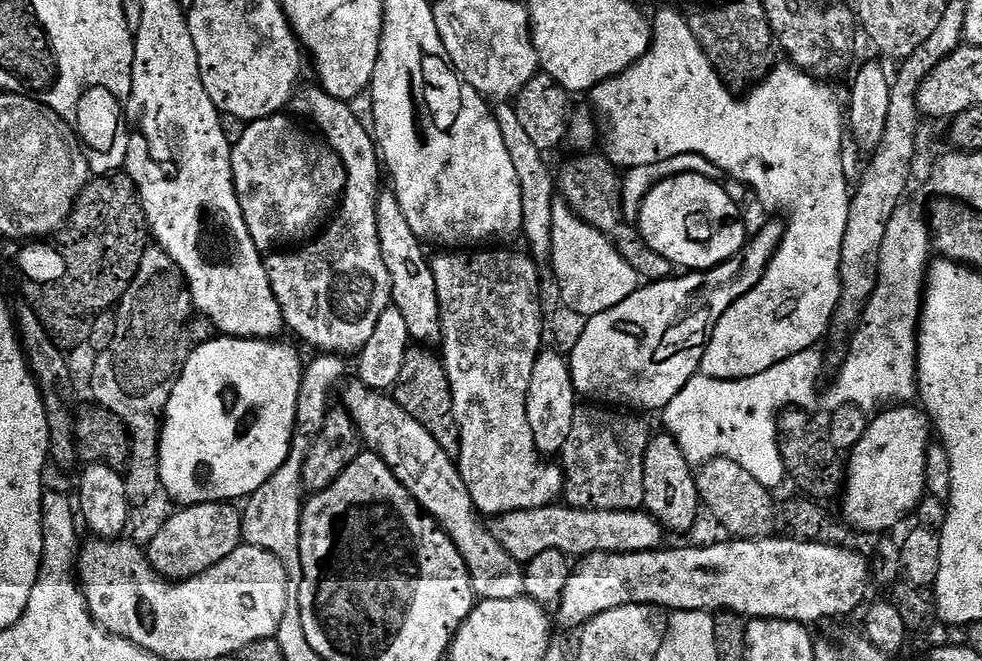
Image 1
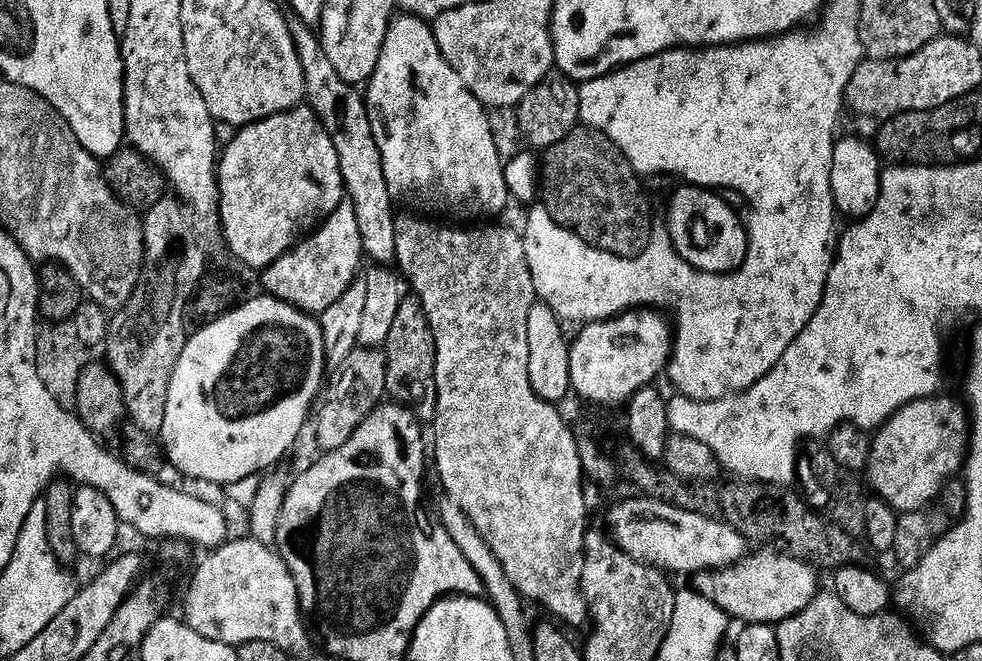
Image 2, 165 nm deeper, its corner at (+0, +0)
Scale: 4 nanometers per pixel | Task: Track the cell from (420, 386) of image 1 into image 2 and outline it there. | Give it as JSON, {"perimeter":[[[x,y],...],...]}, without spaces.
{"perimeter":[[[415,296],[407,297],[400,306],[384,350],[388,358],[388,394],[397,403],[412,405],[413,412],[423,423],[433,423],[437,412],[437,340],[429,316]]]}

